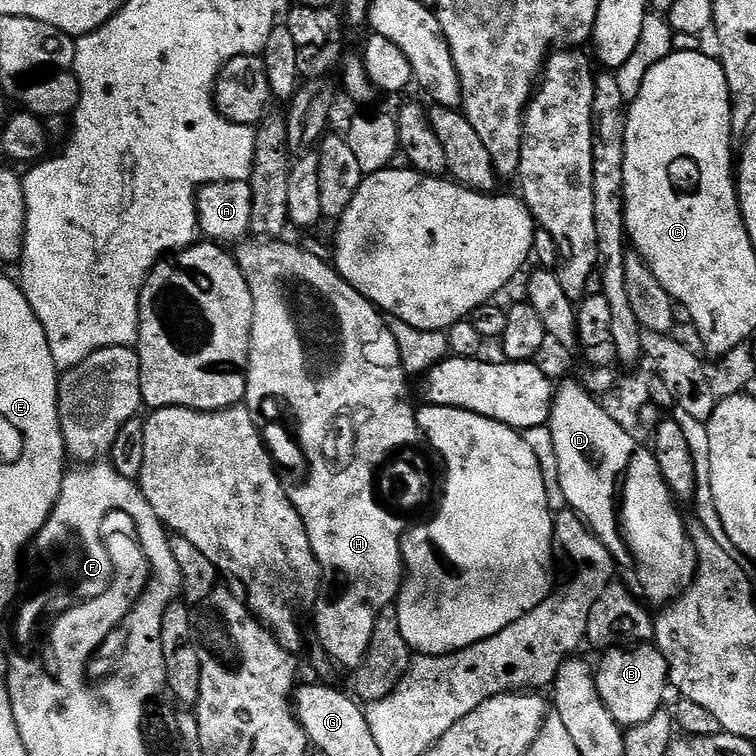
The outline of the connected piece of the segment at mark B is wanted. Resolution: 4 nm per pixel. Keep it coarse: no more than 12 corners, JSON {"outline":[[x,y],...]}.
{"outline":[[655,646],[603,653],[602,702],[625,729],[665,707],[668,660]]}

